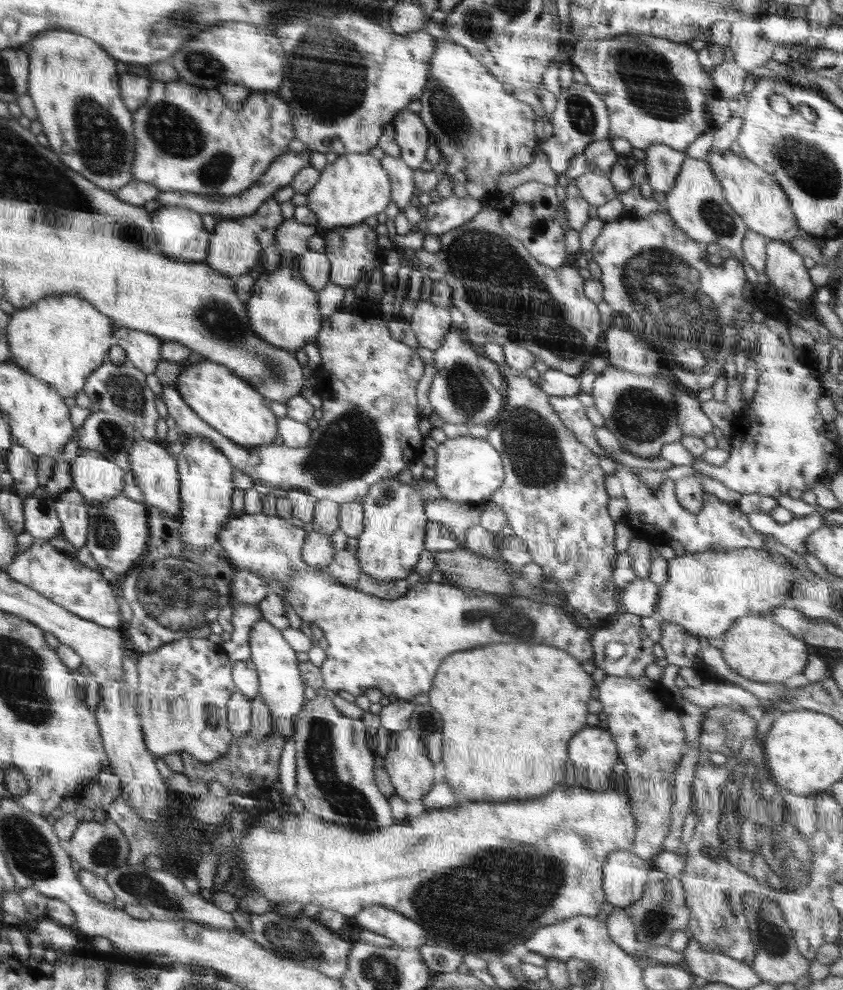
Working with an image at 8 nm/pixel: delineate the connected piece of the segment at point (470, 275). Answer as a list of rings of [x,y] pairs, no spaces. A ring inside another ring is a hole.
[[[498,208],[481,209],[466,224],[440,235],[442,247],[438,252],[430,253],[423,248],[415,251],[420,267],[412,273],[406,299],[412,300],[419,296],[423,276],[428,275],[432,280],[445,280],[452,290],[451,306],[465,316],[464,334],[470,344],[478,346],[493,342],[531,346],[538,359],[545,362],[550,369],[558,369],[569,375],[580,375],[589,366],[596,344],[603,335],[598,307],[584,295],[584,278],[576,267],[564,264],[558,268],[550,268],[540,264],[517,238],[502,228],[500,219]]]

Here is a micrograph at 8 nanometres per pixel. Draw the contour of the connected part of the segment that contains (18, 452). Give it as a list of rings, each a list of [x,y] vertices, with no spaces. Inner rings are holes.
[[[15,443],[4,462],[7,464],[7,471],[15,480],[11,491],[22,501],[30,498],[36,488],[39,488],[37,458],[27,448]]]

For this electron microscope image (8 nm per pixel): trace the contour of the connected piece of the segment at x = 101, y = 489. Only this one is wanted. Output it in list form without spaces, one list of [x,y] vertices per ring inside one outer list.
[[[93,450],[80,451],[71,463],[74,489],[80,492],[87,504],[104,502],[122,494],[126,471]]]

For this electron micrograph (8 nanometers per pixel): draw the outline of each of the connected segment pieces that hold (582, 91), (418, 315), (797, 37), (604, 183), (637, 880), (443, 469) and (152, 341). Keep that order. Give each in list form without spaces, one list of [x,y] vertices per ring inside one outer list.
[[[573,81],[568,88],[561,90],[557,100],[555,111],[551,115],[553,135],[537,144],[534,154],[544,154],[548,158],[550,169],[558,175],[565,174],[570,160],[578,154],[583,154],[591,143],[609,138],[610,119],[606,103],[590,86]]]
[[[421,300],[417,303],[409,323],[420,350],[427,356],[442,344],[453,326],[450,307],[438,307]]]
[[[798,6],[792,11],[792,16],[770,14],[770,16],[760,20],[762,34],[766,34],[766,40],[774,46],[798,44],[810,36],[809,25],[806,20],[807,7]]]
[[[588,170],[582,176],[574,179],[582,196],[589,202],[592,208],[602,206],[609,200],[616,198],[616,191],[609,177]]]
[[[631,850],[611,852],[603,866],[601,888],[605,894],[605,901],[610,902],[614,907],[626,908],[636,900],[640,900],[644,894],[644,886],[646,886],[646,879],[651,869],[650,860],[636,856]]]
[[[471,434],[447,438],[435,448],[435,453],[435,477],[432,480],[446,500],[466,504],[487,503],[503,483],[505,470],[501,456],[488,439],[475,438]]]
[[[119,327],[115,332],[118,346],[126,353],[127,362],[141,369],[146,375],[152,374],[161,358],[162,341],[153,334],[138,329]]]

